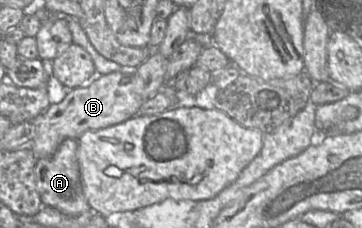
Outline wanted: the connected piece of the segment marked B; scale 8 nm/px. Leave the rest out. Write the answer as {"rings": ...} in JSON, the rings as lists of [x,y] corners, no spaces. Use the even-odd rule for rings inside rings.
{"rings":[[[137,70],[135,74],[124,74],[120,71],[112,72],[110,74],[102,75],[98,80],[90,84],[89,86],[81,86],[77,87],[74,89],[71,89],[70,92],[65,96],[65,98],[58,104],[50,104],[50,106],[39,116],[37,116],[32,122],[35,125],[36,128],[36,135],[31,143],[31,150],[34,153],[34,156],[37,160],[42,159],[42,158],[48,158],[52,156],[56,150],[58,149],[59,145],[67,138],[72,138],[72,139],[78,139],[81,134],[83,134],[86,131],[92,131],[92,130],[99,130],[103,128],[107,128],[116,124],[120,124],[135,115],[138,114],[140,107],[142,104],[145,102],[146,99],[143,98],[142,96],[142,81],[140,78],[137,76]]]}

